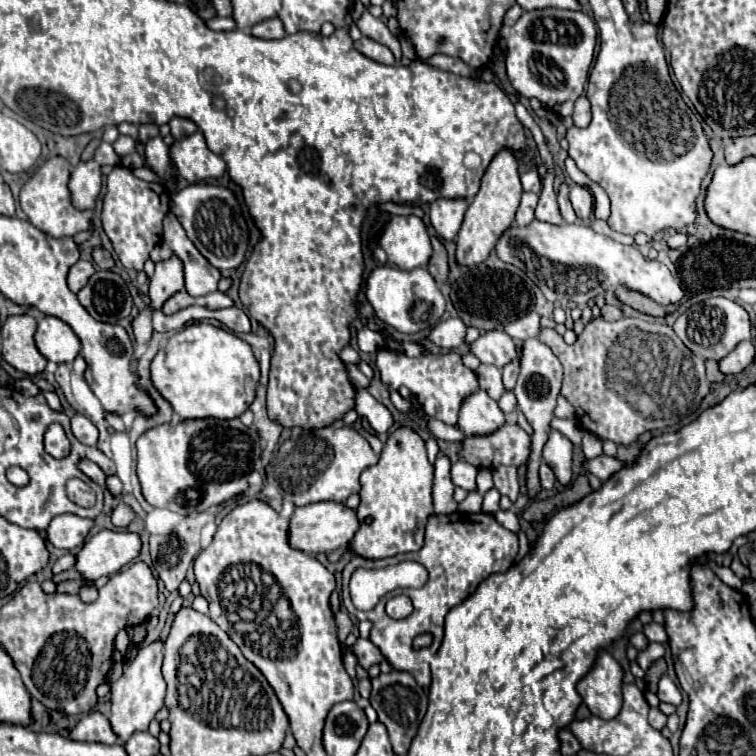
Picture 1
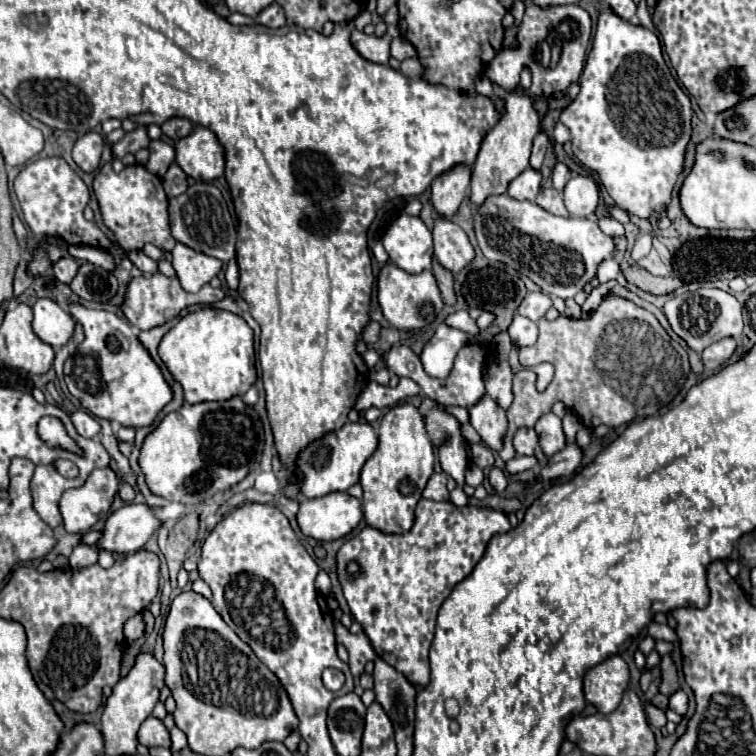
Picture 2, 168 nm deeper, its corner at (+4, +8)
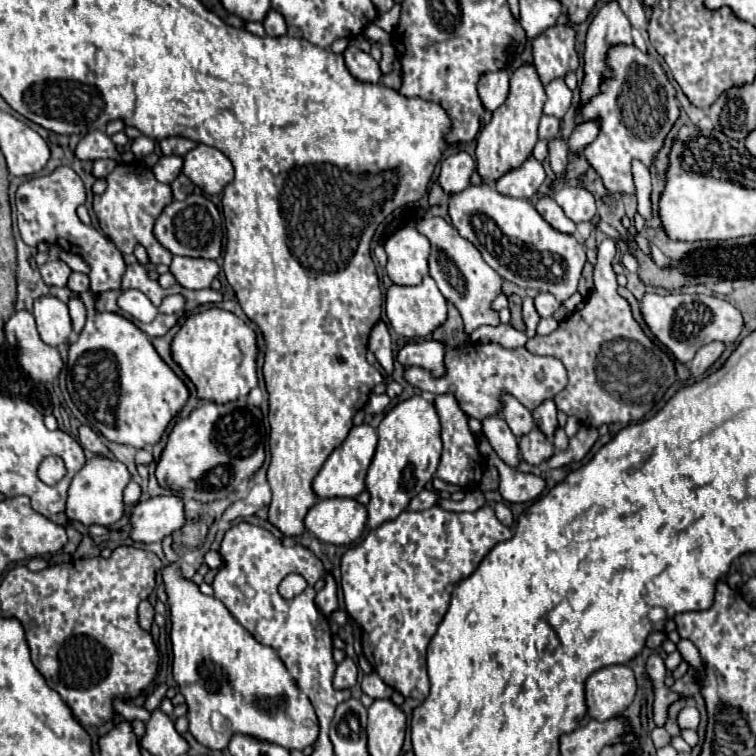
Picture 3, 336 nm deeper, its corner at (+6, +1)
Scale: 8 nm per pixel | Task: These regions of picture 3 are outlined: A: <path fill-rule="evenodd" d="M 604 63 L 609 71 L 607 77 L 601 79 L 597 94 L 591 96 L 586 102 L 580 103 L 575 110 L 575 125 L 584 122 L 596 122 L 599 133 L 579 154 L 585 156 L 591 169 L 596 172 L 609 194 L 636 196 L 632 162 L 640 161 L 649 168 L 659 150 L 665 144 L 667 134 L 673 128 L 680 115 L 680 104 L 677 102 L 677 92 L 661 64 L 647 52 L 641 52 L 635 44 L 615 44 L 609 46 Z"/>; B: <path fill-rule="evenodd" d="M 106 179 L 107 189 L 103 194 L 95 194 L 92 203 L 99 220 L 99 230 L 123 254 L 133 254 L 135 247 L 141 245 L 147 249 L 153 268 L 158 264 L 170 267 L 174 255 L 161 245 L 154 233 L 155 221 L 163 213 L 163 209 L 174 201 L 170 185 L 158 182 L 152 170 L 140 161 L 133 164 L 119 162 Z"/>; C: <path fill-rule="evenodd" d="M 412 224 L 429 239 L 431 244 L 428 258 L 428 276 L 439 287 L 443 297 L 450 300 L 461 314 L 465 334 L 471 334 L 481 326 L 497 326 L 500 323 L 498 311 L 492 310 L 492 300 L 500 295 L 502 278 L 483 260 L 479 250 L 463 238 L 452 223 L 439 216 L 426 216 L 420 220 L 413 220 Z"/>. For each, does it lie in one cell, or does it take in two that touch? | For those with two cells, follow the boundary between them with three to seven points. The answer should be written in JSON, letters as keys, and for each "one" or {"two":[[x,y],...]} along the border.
{"A":"one","B":"one","C":"one"}

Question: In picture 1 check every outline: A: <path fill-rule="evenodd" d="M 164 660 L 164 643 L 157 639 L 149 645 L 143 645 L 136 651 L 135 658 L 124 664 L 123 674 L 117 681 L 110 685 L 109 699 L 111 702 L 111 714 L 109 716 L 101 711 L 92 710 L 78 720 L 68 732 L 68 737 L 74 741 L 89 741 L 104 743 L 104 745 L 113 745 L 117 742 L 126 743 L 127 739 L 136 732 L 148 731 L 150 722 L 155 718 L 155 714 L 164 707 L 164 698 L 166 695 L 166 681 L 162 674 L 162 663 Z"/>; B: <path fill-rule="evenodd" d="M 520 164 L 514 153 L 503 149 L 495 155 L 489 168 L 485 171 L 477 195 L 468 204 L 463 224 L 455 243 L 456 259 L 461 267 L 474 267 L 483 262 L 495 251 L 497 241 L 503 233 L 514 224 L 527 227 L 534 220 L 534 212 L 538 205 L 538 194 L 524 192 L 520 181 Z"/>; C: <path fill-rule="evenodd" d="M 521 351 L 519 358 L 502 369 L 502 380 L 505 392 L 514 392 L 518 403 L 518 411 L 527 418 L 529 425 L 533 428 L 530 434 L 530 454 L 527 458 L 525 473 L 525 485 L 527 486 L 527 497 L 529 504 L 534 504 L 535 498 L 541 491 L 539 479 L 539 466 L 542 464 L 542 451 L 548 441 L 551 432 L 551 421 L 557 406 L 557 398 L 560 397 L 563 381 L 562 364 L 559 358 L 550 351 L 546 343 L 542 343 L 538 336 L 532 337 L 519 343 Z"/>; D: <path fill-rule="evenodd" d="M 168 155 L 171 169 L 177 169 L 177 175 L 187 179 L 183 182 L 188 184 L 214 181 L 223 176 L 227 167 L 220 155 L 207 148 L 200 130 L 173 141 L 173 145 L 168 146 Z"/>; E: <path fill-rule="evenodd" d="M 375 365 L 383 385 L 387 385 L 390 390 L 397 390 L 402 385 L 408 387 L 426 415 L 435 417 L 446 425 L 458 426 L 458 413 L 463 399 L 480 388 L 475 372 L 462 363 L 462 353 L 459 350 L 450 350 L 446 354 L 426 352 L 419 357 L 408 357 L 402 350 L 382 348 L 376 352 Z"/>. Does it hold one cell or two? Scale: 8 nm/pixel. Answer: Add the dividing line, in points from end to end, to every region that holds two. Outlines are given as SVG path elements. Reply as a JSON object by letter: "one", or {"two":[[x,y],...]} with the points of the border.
{"A":{"two":[[109,716],[112,730],[120,741]]},"B":{"two":[[524,192],[516,208],[514,223]]},"C":{"two":[[519,357],[519,371],[513,387],[514,391]]},"D":"one","E":"one"}

